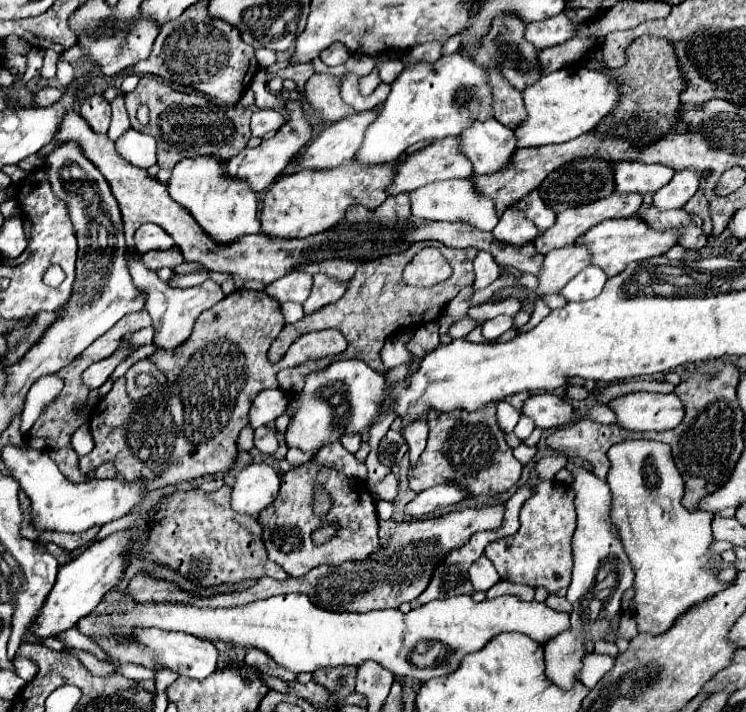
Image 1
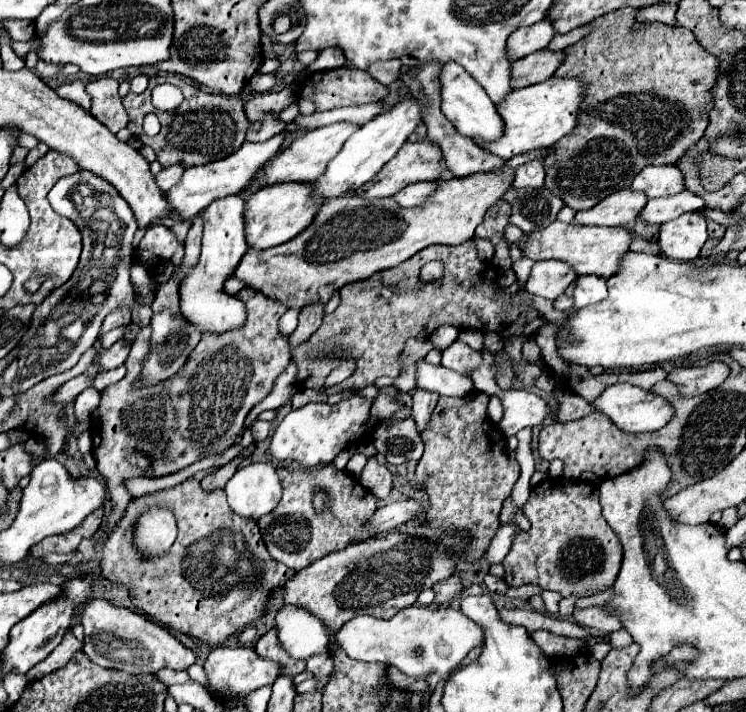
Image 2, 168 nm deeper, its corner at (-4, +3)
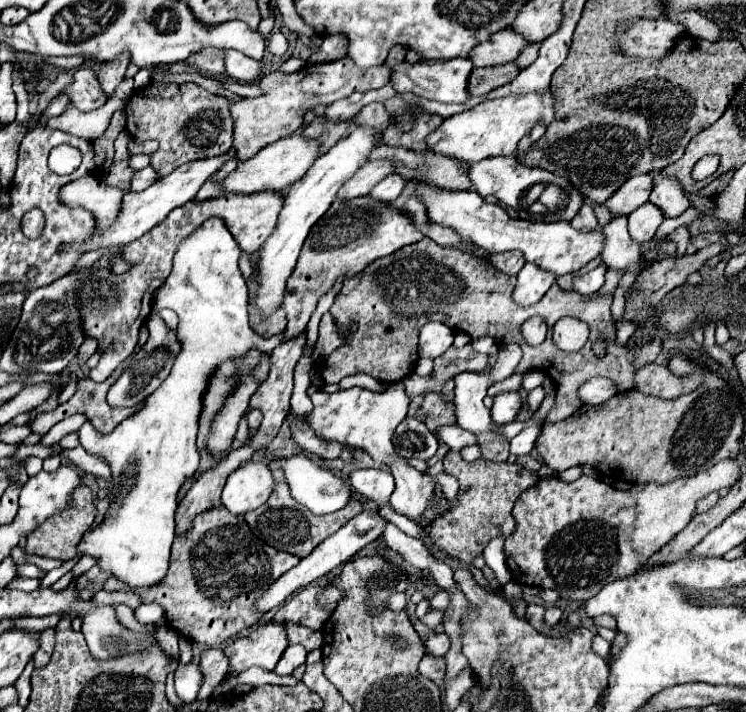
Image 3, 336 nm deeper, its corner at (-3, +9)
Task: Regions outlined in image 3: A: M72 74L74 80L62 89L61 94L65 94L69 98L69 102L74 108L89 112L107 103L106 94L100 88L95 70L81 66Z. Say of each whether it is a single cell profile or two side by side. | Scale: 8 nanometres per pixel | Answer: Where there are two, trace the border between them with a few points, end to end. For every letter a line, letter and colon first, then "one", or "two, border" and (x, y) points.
A: one

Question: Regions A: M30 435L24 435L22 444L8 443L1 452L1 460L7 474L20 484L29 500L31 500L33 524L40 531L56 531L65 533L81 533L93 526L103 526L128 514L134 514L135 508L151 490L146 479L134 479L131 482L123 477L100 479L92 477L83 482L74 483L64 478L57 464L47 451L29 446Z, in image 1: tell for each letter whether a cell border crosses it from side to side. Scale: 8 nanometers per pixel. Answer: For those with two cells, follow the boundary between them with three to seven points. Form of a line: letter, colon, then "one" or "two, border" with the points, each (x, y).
A: one

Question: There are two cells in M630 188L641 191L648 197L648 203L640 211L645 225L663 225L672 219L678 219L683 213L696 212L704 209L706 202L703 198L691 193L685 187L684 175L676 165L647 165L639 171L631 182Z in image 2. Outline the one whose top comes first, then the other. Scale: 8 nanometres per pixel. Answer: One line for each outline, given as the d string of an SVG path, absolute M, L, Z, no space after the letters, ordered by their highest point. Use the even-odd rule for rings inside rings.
M647 165L639 171L630 188L645 193L648 199L663 198L686 189L684 175L676 165Z
M685 189L676 195L648 199L640 215L645 225L660 226L672 219L678 219L683 213L704 209L705 205L703 198Z

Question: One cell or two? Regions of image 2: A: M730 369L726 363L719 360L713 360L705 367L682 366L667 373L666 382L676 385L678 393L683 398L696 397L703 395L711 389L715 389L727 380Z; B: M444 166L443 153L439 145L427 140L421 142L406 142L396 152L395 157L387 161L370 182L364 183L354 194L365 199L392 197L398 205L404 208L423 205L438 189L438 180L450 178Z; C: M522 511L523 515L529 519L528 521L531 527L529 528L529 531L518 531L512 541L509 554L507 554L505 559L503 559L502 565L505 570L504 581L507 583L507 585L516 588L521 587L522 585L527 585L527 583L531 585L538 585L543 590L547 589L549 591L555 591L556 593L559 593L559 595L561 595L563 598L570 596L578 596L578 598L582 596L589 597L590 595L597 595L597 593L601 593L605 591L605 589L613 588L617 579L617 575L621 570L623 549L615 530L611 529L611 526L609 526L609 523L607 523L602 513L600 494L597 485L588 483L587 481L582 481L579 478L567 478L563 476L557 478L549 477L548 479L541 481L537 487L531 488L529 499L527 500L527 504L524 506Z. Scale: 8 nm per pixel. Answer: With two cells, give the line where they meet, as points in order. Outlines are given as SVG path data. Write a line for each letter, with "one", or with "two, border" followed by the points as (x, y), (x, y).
A: one
B: two, border (436, 181), (432, 179), (411, 182), (391, 196)
C: one

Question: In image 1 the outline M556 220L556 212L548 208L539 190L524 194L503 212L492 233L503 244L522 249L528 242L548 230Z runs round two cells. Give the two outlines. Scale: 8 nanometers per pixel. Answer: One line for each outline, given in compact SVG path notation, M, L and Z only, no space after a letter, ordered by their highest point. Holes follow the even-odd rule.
M538 189L529 192L529 194L524 194L515 203L511 203L508 209L522 213L524 218L531 221L532 225L540 230L541 234L548 230L556 220L556 212L548 208L546 201L542 200L539 195Z
M512 209L503 212L492 233L496 240L515 246L516 249L522 249L541 234L540 230L532 225L531 221L524 218L522 213Z

